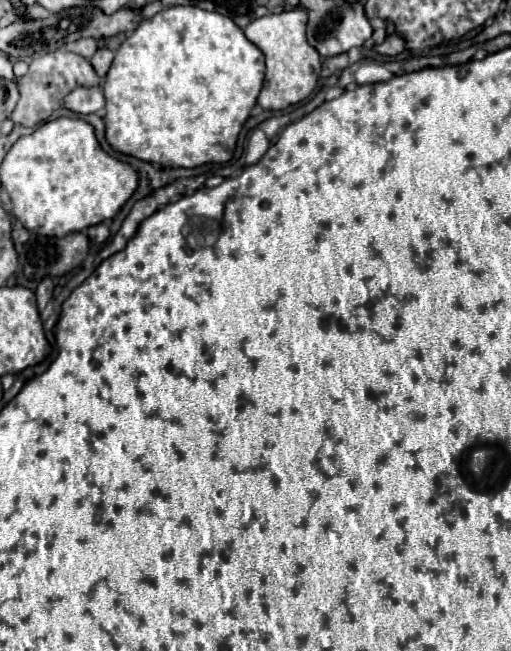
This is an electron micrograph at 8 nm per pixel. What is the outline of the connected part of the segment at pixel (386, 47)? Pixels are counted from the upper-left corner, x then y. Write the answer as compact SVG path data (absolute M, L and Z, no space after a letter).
M392 34L382 44L374 46L372 50L378 52L378 54L382 54L382 56L396 56L396 54L400 54L404 50L404 40L398 34Z

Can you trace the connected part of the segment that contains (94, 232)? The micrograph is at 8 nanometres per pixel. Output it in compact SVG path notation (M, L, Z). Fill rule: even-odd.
M94 224L94 226L90 226L90 228L86 230L86 234L88 234L90 242L102 244L102 242L108 240L108 236L110 236L110 228L108 228L106 224Z

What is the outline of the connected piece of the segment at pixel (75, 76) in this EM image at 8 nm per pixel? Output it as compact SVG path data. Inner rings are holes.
M54 50L54 54L36 56L30 62L30 68L24 76L16 78L16 86L20 92L20 100L12 112L12 120L22 126L36 126L46 122L50 114L64 106L64 98L78 86L98 86L100 78L90 66L90 62L78 54L70 54L66 50Z

